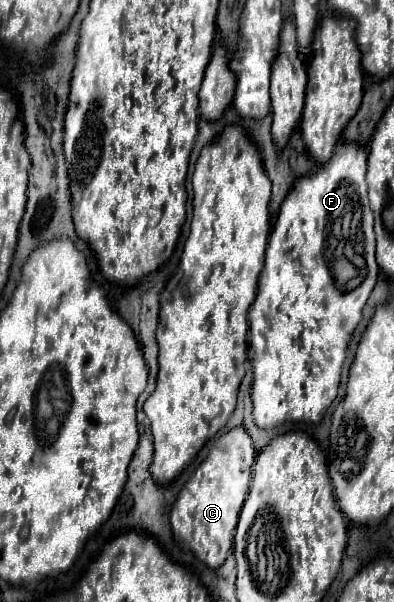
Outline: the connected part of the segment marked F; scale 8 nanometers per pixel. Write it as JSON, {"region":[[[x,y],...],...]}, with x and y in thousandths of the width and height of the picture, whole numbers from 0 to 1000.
{"region":[[[863,234],[848,244],[848,254],[838,261],[832,271],[812,274],[792,291],[782,294],[761,294],[746,301],[736,321],[726,324],[726,331],[711,341],[690,390],[680,397],[680,414],[675,414],[675,434],[670,434],[670,447],[660,453],[655,463],[655,490],[645,497],[645,503],[629,513],[629,566],[635,566],[635,590],[640,590],[640,606],[645,606],[645,630],[640,630],[640,669],[645,669],[645,703],[665,713],[690,713],[701,706],[716,706],[726,699],[782,699],[782,703],[807,703],[827,679],[838,676],[838,669],[853,663],[853,646],[863,636],[863,620],[868,620],[868,606],[878,596],[878,576],[883,566],[919,527],[919,510],[934,497],[934,490],[944,487],[954,463],[959,463],[959,437],[949,430],[949,360],[944,360],[944,347],[934,341],[934,317],[929,317],[929,264],[934,254],[909,241],[909,238],[883,238],[883,234]]]}

